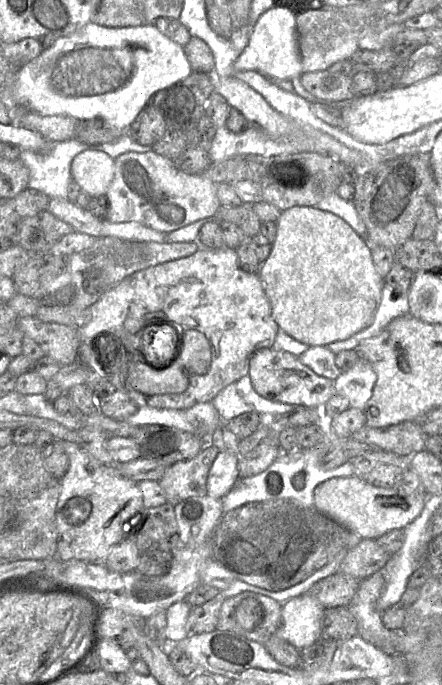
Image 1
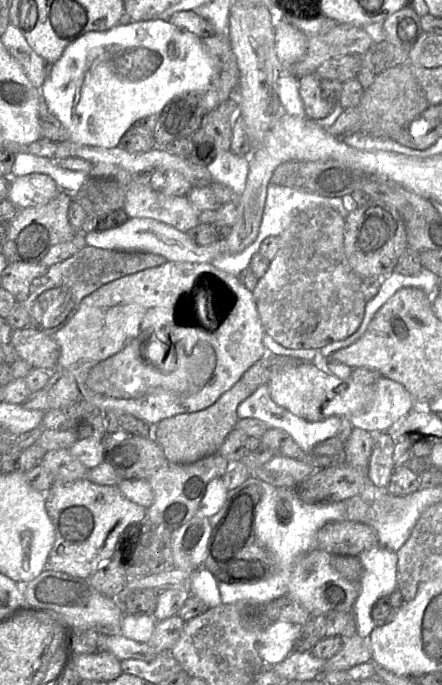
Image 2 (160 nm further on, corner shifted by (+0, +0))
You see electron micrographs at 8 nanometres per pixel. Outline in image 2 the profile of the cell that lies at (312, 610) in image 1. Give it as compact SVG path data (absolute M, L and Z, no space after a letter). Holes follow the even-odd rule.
M273 622L261 636L259 655L266 666L273 666L286 659L294 650L301 625L291 622Z

